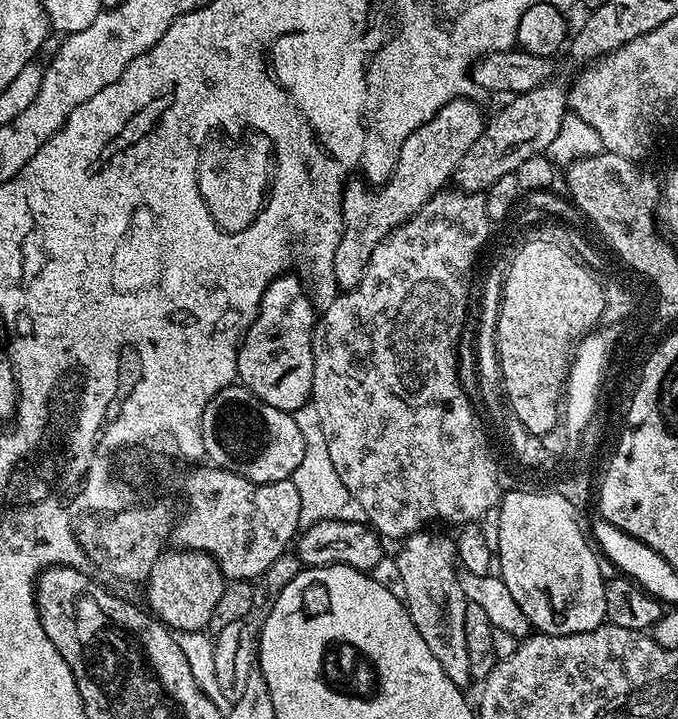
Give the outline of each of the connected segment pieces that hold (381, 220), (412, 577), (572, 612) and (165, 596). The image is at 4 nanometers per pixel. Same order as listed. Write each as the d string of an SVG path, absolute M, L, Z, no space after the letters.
M472 98L451 100L438 110L438 114L434 114L434 118L430 118L430 122L418 126L418 130L406 138L396 168L385 184L373 186L363 179L352 178L344 185L344 233L340 235L338 250L334 250L332 259L332 279L337 289L356 288L358 282L362 282L370 254L374 254L389 232L418 214L418 210L422 210L422 206L426 206L426 202L430 202L430 198L434 198L434 194L441 192L453 179L453 172L462 156L483 134L486 123L485 114L480 113L474 101Z
M421 530L404 537L399 548L400 553L396 552L394 557L406 589L404 607L414 626L418 626L418 634L422 634L434 658L438 658L446 678L450 678L454 686L467 689L467 684L473 683L466 651L466 606L469 602L462 594L453 537L435 536L432 530Z
M541 490L541 491L532 492L532 493L505 491L498 505L498 513L499 512L500 512L500 521L498 521L496 524L496 540L494 536L494 548L495 548L495 551L498 553L498 559L500 561L500 571L498 575L501 580L504 580L506 582L506 587L510 589L510 594L513 596L514 602L518 602L518 606L522 606L522 614L526 614L526 618L528 619L529 625L531 625L531 627L535 629L537 633L543 634L545 636L565 636L566 634L574 634L575 632L585 632L586 630L594 630L600 624L605 623L605 620L606 620L606 590L604 589L604 586L605 586L606 581L603 578L603 574L599 572L597 549L593 547L593 545L590 543L589 537L586 535L586 532L585 532L586 537L584 537L584 532L582 529L580 529L579 522L576 521L576 516L578 516L577 508L572 506L570 502L566 500L566 498L562 498L562 494L558 492L557 490L551 490L551 492L548 492L548 490Z
M168 550L154 562L154 570L150 570L146 587L148 587L148 604L146 608L165 628L169 630L204 630L210 622L210 614L214 614L214 606L218 598L222 598L222 590L226 577L205 552L187 550Z

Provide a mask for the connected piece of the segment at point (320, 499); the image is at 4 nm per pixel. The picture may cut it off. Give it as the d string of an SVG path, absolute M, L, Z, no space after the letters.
M311 402L302 405L294 413L298 422L298 430L302 430L302 462L298 462L298 470L294 470L292 481L298 486L298 502L300 503L300 523L307 526L328 519L340 519L342 522L360 522L364 520L364 511L358 502L342 486L342 478L338 478L338 470L334 470L334 462L330 459L330 450L326 447L326 434L322 434L322 422L318 419L318 410Z

